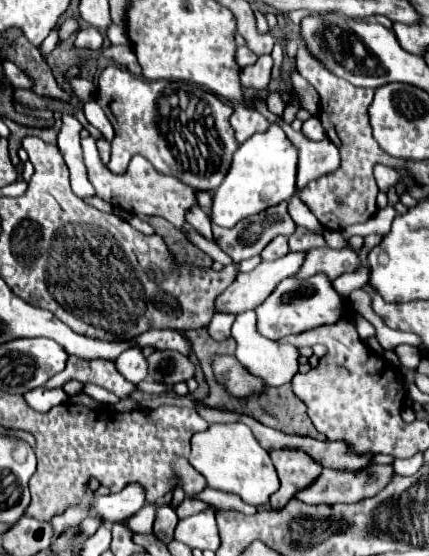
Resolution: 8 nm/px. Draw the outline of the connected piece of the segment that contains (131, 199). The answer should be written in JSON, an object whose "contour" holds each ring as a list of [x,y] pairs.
{"contour":[[[91,136],[88,139],[81,139],[81,146],[84,149],[84,163],[88,167],[88,177],[90,183],[94,185],[96,193],[100,199],[108,201],[114,207],[120,207],[128,213],[134,215],[146,215],[146,217],[164,217],[166,221],[170,221],[178,231],[184,231],[186,225],[186,213],[198,205],[196,201],[196,189],[190,185],[184,185],[182,181],[178,181],[176,177],[170,175],[162,175],[158,171],[154,171],[154,167],[140,155],[134,155],[126,173],[112,173],[98,155],[96,141]]]}

